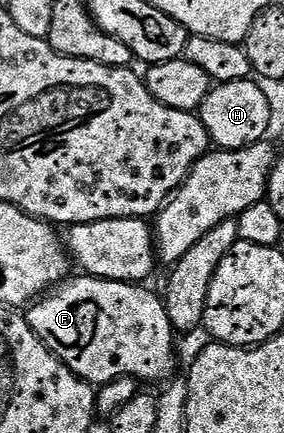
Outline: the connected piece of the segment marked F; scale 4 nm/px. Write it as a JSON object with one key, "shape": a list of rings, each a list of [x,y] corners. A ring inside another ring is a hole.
{"shape":[[[79,277],[65,281],[59,288],[45,293],[27,307],[26,317],[38,340],[42,340],[48,351],[58,361],[64,362],[70,372],[92,383],[96,388],[113,382],[115,378],[134,378],[141,383],[163,383],[171,379],[176,370],[176,346],[172,343],[174,331],[168,310],[164,307],[163,297],[159,293],[151,294],[144,290],[148,288],[135,282],[111,282],[105,278]]]}

